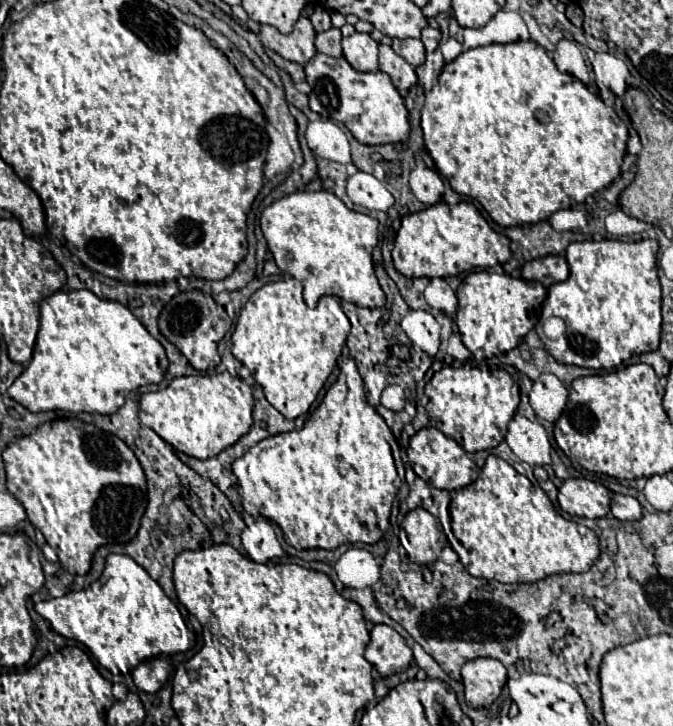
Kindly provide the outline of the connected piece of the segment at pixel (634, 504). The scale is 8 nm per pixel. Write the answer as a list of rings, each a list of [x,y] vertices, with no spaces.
[[[612,494],[612,504],[610,512],[618,520],[640,520],[642,516],[642,506],[636,498],[626,496],[626,494]]]

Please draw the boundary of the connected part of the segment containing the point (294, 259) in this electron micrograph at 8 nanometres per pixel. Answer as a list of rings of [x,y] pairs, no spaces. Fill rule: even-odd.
[[[320,190],[282,196],[262,212],[260,226],[278,268],[302,282],[304,302],[310,308],[326,294],[356,306],[384,306],[386,296],[374,276],[372,264],[372,250],[378,244],[376,218],[350,210],[336,194]]]

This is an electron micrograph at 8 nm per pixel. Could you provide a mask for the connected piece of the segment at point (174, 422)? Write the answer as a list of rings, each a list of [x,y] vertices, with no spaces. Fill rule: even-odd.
[[[222,372],[222,374],[212,374],[212,376],[198,374],[198,376],[174,378],[164,390],[142,394],[138,406],[140,406],[142,424],[152,428],[174,450],[184,452],[184,454],[194,456],[194,458],[200,458],[200,460],[206,460],[206,458],[218,456],[224,448],[238,442],[238,438],[242,438],[250,430],[254,398],[252,398],[252,388],[242,378],[230,376],[228,372]]]

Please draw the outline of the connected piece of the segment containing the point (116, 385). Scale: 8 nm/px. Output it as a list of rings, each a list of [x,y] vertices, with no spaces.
[[[58,290],[40,302],[40,312],[40,332],[32,360],[8,388],[10,398],[20,402],[30,412],[66,410],[114,414],[124,404],[128,392],[146,384],[158,384],[164,378],[168,368],[164,346],[150,336],[142,322],[124,304],[116,300],[102,300],[90,290]]]

